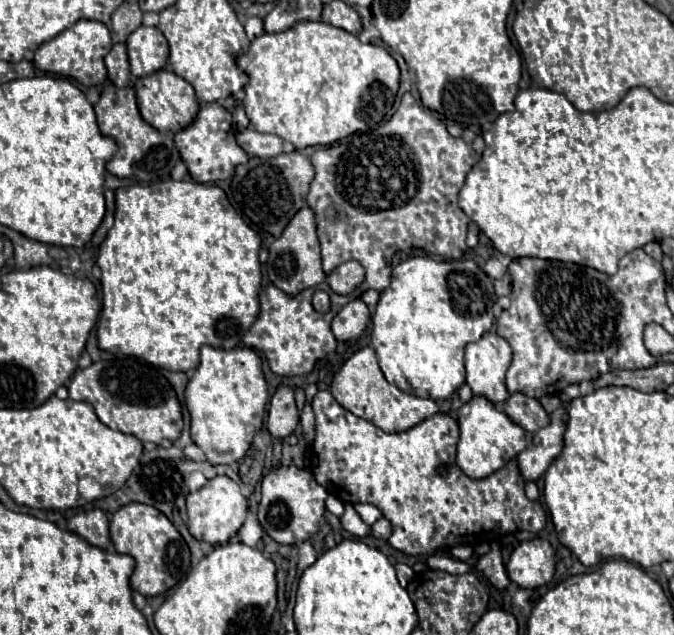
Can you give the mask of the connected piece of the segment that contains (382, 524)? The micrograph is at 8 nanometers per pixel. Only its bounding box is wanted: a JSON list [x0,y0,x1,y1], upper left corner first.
[372,517,392,541]

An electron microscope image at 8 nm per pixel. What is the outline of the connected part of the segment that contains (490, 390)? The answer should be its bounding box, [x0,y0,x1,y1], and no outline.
[466,333,512,405]

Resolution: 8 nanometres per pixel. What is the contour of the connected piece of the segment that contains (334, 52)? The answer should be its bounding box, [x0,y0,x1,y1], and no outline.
[238,21,400,151]

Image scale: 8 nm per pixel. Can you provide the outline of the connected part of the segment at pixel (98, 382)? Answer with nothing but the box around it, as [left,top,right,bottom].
[68,357,182,443]

